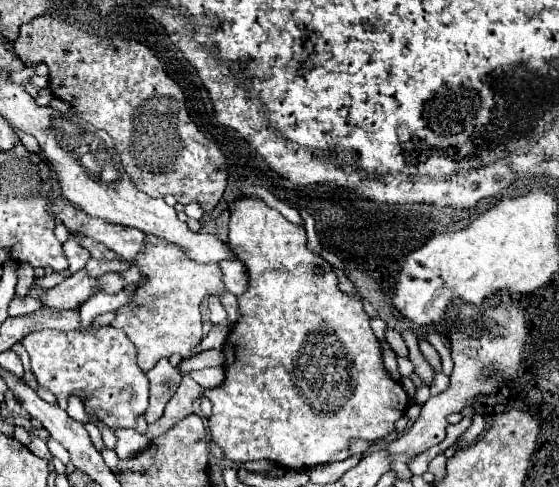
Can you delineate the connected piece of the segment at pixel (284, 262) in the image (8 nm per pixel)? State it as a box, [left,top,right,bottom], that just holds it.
[204,196,410,470]

